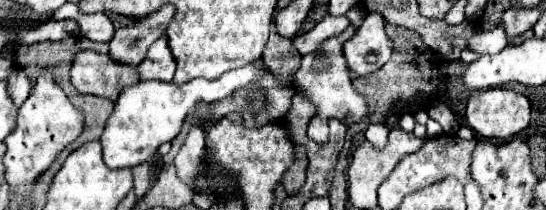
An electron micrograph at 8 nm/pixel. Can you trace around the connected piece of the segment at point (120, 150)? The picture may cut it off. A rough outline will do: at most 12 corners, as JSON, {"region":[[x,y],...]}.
{"region":[[264,61],[124,89],[100,137],[112,169],[172,141],[196,103],[270,75]]}

